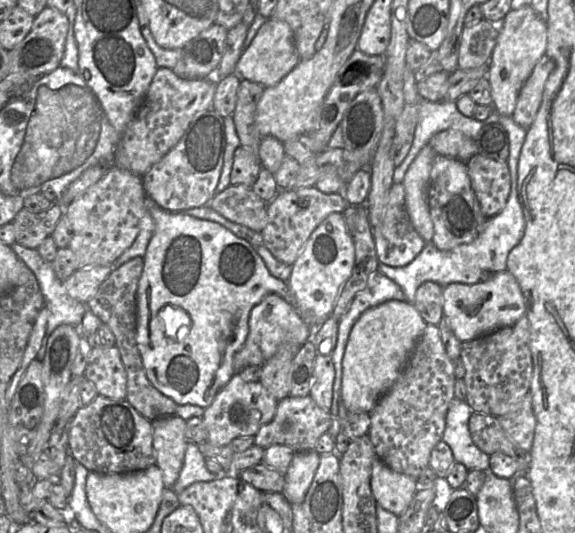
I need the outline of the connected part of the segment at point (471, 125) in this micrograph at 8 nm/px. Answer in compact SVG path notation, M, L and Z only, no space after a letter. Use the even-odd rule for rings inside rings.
M420 97L418 103L419 114L413 143L403 162L394 170L393 184L403 182L409 166L434 134L442 130L455 129L475 139L483 126L499 123L500 115L494 110L485 120L478 121L461 114L455 101L431 102Z

